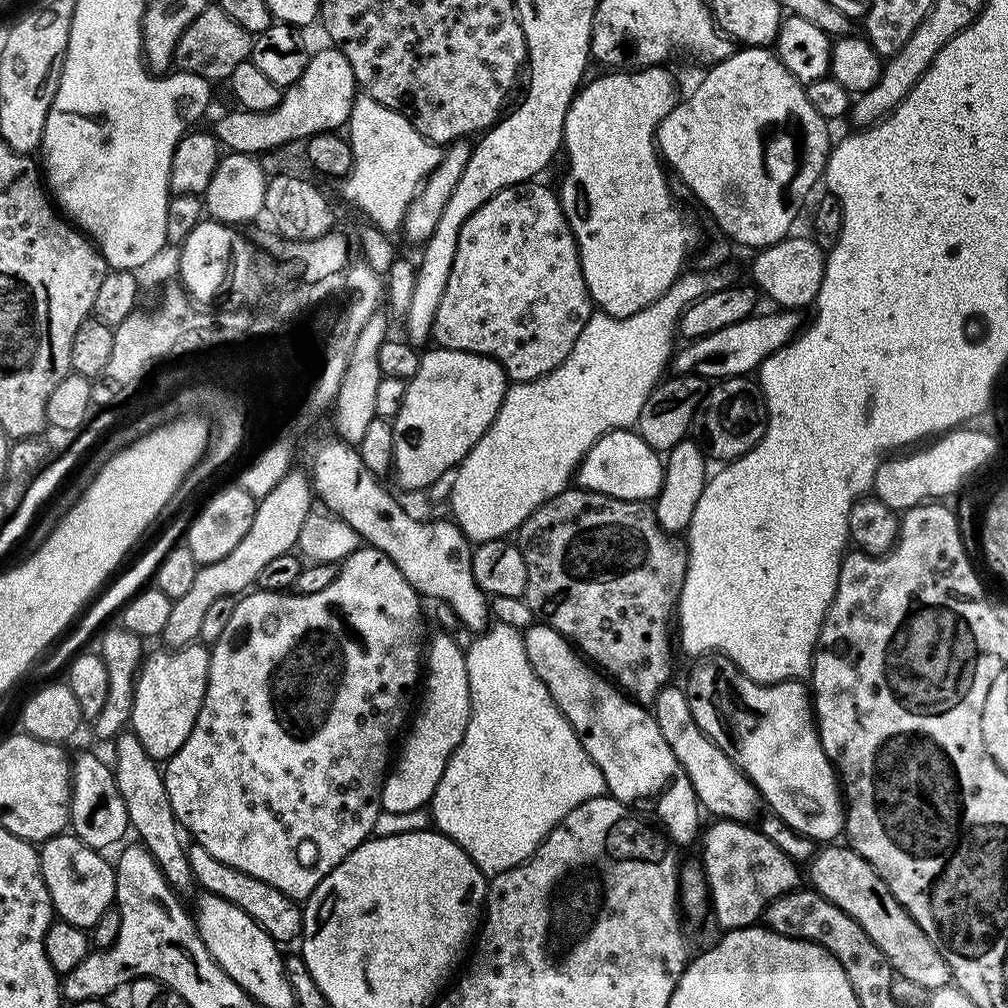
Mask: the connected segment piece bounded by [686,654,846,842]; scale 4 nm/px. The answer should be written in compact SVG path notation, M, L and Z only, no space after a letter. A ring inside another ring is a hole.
M704 654L701 660L696 660L692 664L692 669L688 672L688 684L686 683L686 691L688 693L688 701L690 702L690 714L694 714L694 722L698 722L698 726L705 734L714 741L721 750L731 758L734 763L739 766L744 775L760 792L760 799L765 805L768 804L775 815L781 816L782 819L789 824L794 830L798 830L804 836L810 837L811 840L817 842L832 842L836 835L844 832L844 818L846 815L846 805L842 799L842 788L838 783L835 768L832 767L832 761L829 760L826 750L820 741L820 730L816 723L816 714L812 702L812 694L807 683L801 682L799 679L779 680L777 684L759 684L758 681L749 678L744 670L728 656L719 654Z

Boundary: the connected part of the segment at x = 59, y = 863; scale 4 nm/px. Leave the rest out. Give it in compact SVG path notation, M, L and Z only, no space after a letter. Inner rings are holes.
M61 834L39 845L40 869L46 890L52 899L52 911L59 919L79 928L90 930L106 910L116 903L116 869L103 851L86 846L75 834Z

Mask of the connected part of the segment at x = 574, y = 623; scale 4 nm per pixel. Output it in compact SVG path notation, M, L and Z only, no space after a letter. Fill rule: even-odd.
M569 486L542 506L538 506L538 510L534 510L530 514L530 518L526 518L524 525L518 529L518 543L522 558L526 562L526 590L522 598L530 606L533 617L539 618L554 630L558 630L558 634L566 637L597 669L607 673L636 703L645 706L655 705L660 691L673 679L674 617L678 612L682 582L686 578L688 569L688 550L685 541L675 535L661 532L660 524L656 520L656 513L647 503L619 500L613 496L591 492L579 486Z

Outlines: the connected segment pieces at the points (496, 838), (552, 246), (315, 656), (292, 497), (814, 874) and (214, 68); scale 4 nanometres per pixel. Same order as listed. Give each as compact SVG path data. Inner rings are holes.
M496 622L487 630L479 633L473 640L476 641L470 646L467 645L466 648L472 717L466 726L466 734L462 734L462 742L458 742L458 750L454 750L450 762L446 762L446 770L442 774L442 782L438 782L438 790L434 790L430 805L430 820L435 831L451 838L479 866L481 872L495 874L510 870L514 866L523 864L525 860L529 860L535 854L540 843L548 837L550 830L554 830L554 826L558 826L562 822L562 818L566 818L566 814L570 814L570 810L582 806L582 802L605 795L608 787L606 778L602 778L602 770L598 770L598 766L590 758L590 754L586 754L578 734L572 729L568 719L558 710L552 692L546 690L546 686L540 681L538 674L534 674L534 670L530 666L530 658L526 658L523 635L517 629Z
M529 182L526 184L515 184L512 188L503 188L494 198L490 198L462 226L458 234L458 246L454 250L454 266L450 266L450 282L446 282L446 290L442 290L442 302L438 302L438 314L434 314L434 326L432 327L432 340L441 348L450 350L462 350L463 352L473 352L489 356L491 360L496 360L504 368L509 381L521 384L542 378L550 374L574 350L574 342L578 342L578 334L582 334L582 326L592 317L594 305L592 296L588 293L586 282L582 278L582 266L580 265L580 255L574 234L564 217L564 211L560 205L560 197L555 191L552 192L540 182Z
M361 546L345 557L334 582L330 582L326 590L318 590L318 594L301 596L291 591L256 591L249 591L237 599L234 615L230 617L226 630L222 630L216 643L211 645L208 684L197 720L181 748L166 760L162 775L176 822L185 833L188 831L193 836L191 839L195 843L214 854L218 862L226 862L226 866L234 866L234 870L262 878L262 882L270 882L270 886L282 890L291 900L303 902L318 882L322 882L330 870L337 868L375 830L375 819L382 811L382 786L390 771L394 745L409 723L408 707L412 704L412 691L415 688L417 691L422 680L422 657L426 652L424 612L420 609L422 597L412 589L410 582L406 582L406 578L402 578L402 570L398 570L398 566L394 566L382 550L367 546Z
M297 470L288 473L278 482L270 494L258 500L254 522L250 530L246 530L246 538L226 554L226 558L218 558L218 562L200 565L198 574L194 574L194 583L190 591L182 594L182 598L172 601L170 615L166 617L166 626L162 640L169 649L184 648L188 644L200 640L202 622L210 610L210 605L217 598L227 596L239 597L253 587L256 579L263 577L268 571L273 558L292 552L297 547L303 524L314 512L314 493L307 475ZM252 584L252 585L251 585Z
M824 846L812 857L806 868L806 876L812 879L811 887L826 897L834 906L838 906L882 950L882 954L888 959L888 964L897 977L909 980L920 988L931 990L933 988L947 988L950 984L948 963L942 958L942 954L926 938L926 934L910 918L910 914L900 905L898 898L890 894L886 882L881 876L857 854L851 846L844 848L832 848L836 846Z
M219 6L207 8L198 14L198 18L194 18L194 22L190 22L190 26L186 26L186 30L182 30L182 38L178 38L176 47L175 67L181 73L200 76L209 82L227 81L228 76L234 74L234 69L251 57L253 39L253 33L238 26L226 10Z

